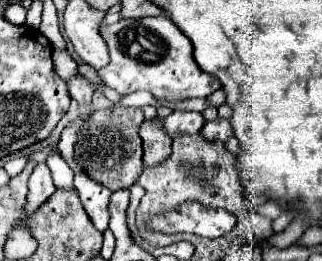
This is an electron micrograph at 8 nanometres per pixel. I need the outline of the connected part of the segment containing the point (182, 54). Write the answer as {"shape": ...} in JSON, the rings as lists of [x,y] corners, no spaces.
{"shape":[[[144,17],[144,19],[120,19],[118,23],[106,25],[100,21],[100,35],[108,45],[110,63],[98,71],[104,85],[128,95],[134,91],[150,91],[158,99],[182,101],[190,97],[208,97],[220,89],[220,81],[214,75],[200,71],[192,59],[190,39],[166,17]]]}

